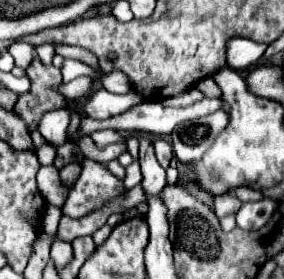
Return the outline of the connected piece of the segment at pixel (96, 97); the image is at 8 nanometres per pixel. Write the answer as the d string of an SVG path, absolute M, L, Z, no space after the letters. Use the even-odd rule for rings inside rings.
M97 87L91 91L91 95L81 105L83 105L83 113L89 117L109 119L117 113L127 111L127 107L133 107L139 101L143 101L143 99L139 95L135 95L135 91L125 93L125 95L115 95L103 87Z

